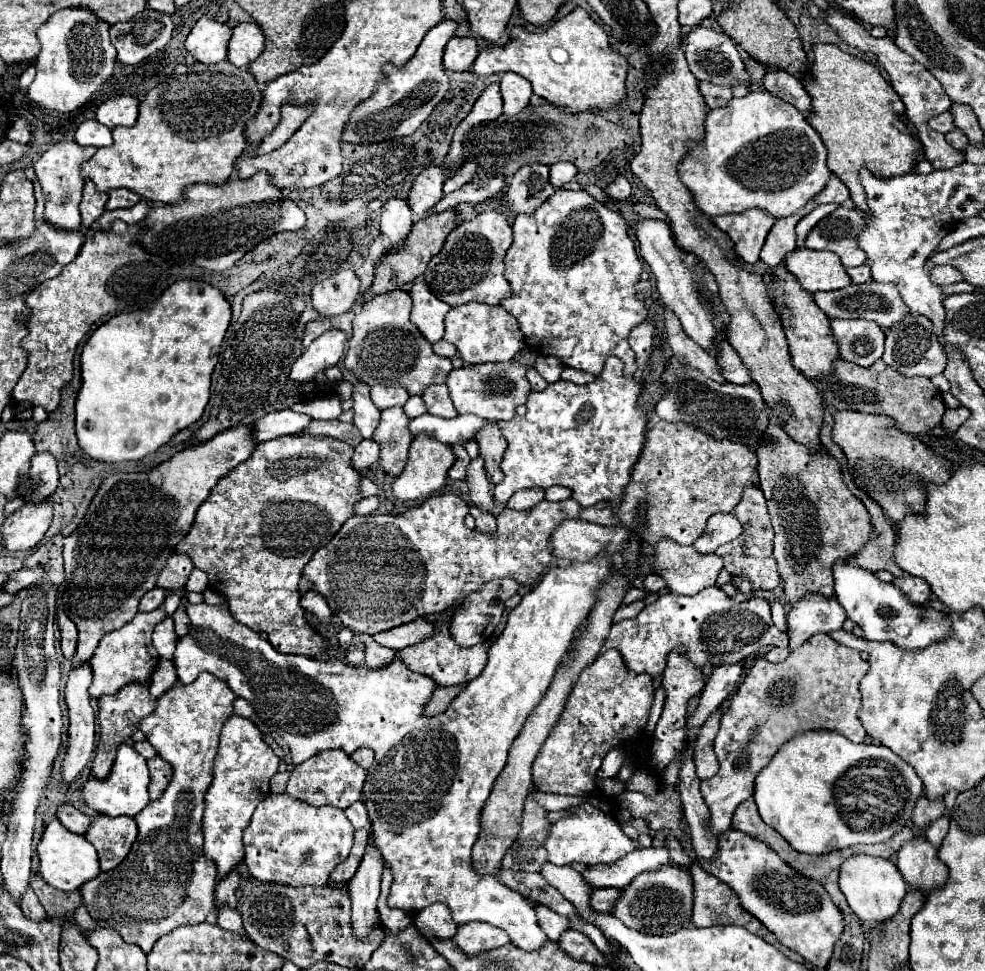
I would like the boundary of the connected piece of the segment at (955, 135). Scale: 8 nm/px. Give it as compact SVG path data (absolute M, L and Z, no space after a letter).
M959 128L951 130L949 134L945 134L945 140L947 140L949 144L953 144L955 148L959 148L959 150L963 150L963 148L967 146L967 138L965 138L963 130L959 130Z

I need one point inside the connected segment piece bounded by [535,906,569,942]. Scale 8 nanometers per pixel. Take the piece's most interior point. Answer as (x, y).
(551, 923)

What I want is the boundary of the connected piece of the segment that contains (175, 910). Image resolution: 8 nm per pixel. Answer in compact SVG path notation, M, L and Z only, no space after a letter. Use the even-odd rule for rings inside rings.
M205 672L199 674L193 684L185 686L177 682L173 690L159 696L157 710L143 718L139 730L143 730L147 742L159 752L159 756L173 766L173 778L163 796L157 802L149 802L141 814L135 816L139 836L121 866L111 872L101 872L97 878L81 886L83 904L87 906L97 926L117 930L125 942L137 944L147 954L161 936L173 932L179 926L201 924L215 910L217 866L203 852L203 796L213 780L213 760L219 746L219 734L223 724L233 716L233 700L233 690L217 676Z

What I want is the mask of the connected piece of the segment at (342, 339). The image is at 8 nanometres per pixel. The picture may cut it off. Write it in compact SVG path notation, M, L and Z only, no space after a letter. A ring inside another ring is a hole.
M331 328L323 332L293 364L291 382L309 382L317 372L335 366L345 354L347 348L345 344L347 344L347 334L343 330Z

